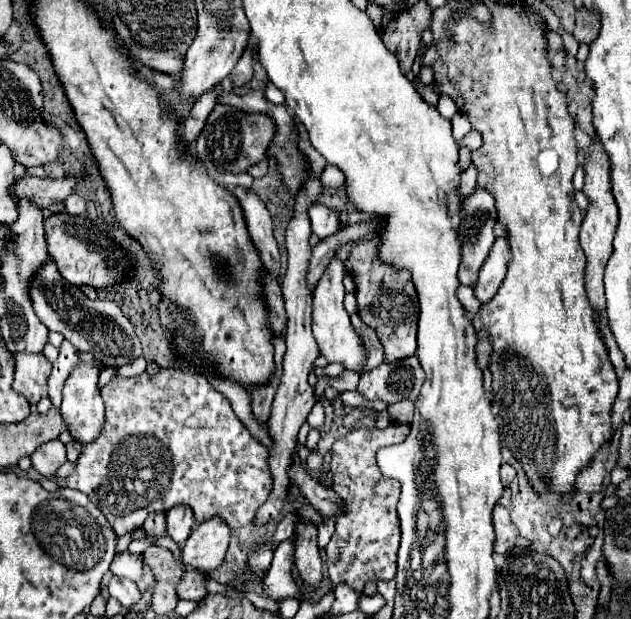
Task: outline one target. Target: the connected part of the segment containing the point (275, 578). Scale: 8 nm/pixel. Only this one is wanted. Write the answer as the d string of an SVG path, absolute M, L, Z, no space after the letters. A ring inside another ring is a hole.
M288 538L284 544L276 548L272 568L264 578L262 588L272 600L282 600L282 598L302 600L304 596L302 586L292 578L292 546L294 546L294 540Z

